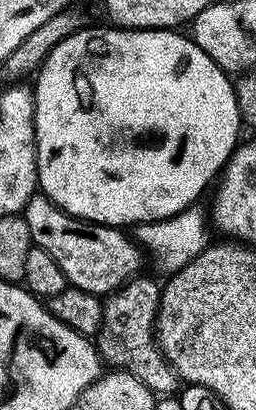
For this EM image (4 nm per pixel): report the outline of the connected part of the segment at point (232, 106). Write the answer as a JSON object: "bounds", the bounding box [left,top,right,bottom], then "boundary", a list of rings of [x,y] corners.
{"bounds":[34,24,240,228],"boundary":[[[114,24],[106,25],[91,26],[88,30],[72,29],[47,53],[47,59],[34,75],[35,172],[38,189],[53,199],[67,214],[102,226],[131,228],[140,222],[172,218],[200,201],[198,198],[202,196],[203,189],[207,185],[210,187],[220,177],[231,153],[240,145],[239,101],[235,99],[235,88],[227,71],[221,69],[212,58],[205,56],[205,52],[201,52],[201,48],[186,33],[174,29],[124,30]]]}

